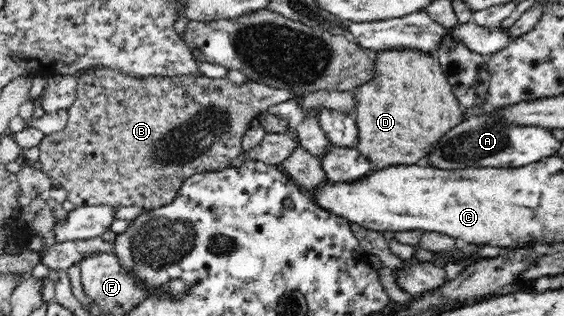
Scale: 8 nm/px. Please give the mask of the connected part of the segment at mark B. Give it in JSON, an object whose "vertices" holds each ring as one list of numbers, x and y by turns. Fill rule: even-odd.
{"vertices":[[99,67,91,69,89,72,81,73,78,76,78,96,74,104,68,111,68,125,62,130,45,135,39,144,39,161,42,163,42,171,51,178,53,186,61,186,67,192,67,199,76,207,96,206,96,205,115,205,121,206,138,206,150,210,156,207,163,207,170,204,178,195,180,187,183,186,184,180,192,175,219,171,230,167,230,162,243,154,242,140,246,132,246,122,249,124,260,112,267,110,270,106,286,102,290,98,295,98,294,91,288,89,279,89,262,83,254,82,248,79,245,83,238,86,226,78,197,78,190,76,132,76,116,69]]}

